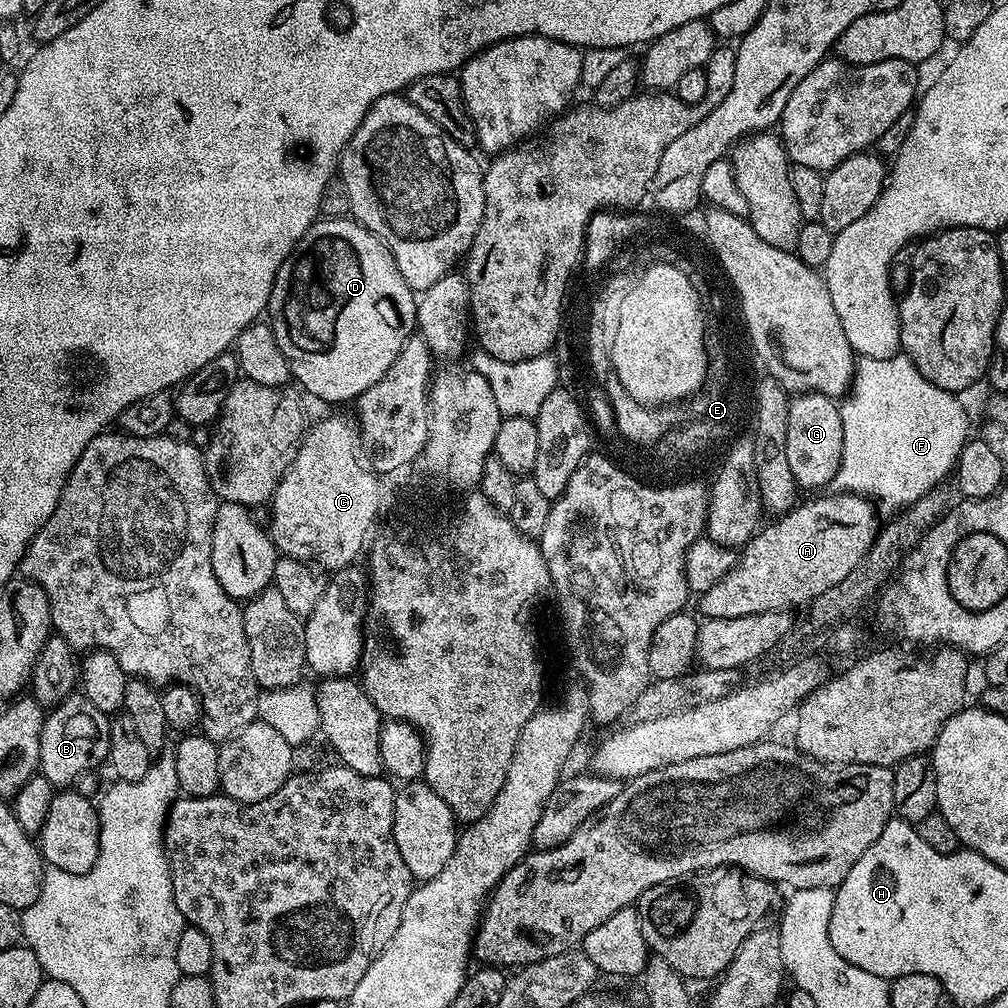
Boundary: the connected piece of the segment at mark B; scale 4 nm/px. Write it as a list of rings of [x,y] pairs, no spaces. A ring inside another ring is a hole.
[[[83,694],[68,696],[44,717],[39,775],[45,776],[56,790],[75,785],[80,776],[91,773],[107,761],[111,725],[109,713],[98,710],[98,706],[94,706]]]

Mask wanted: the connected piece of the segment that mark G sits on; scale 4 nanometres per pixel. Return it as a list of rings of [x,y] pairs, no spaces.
[[[806,392],[792,400],[794,407],[786,422],[786,458],[796,479],[797,489],[831,485],[842,462],[842,414],[840,404],[821,392]]]

